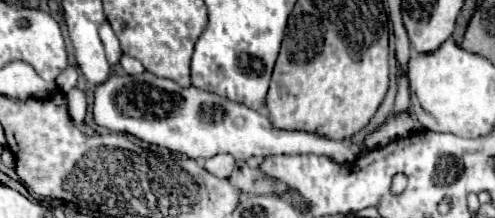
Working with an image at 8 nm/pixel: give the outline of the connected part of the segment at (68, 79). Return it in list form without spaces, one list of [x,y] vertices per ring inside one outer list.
[[[69,63],[66,69],[56,79],[56,84],[65,94],[73,89],[77,84],[78,67],[76,64]]]

